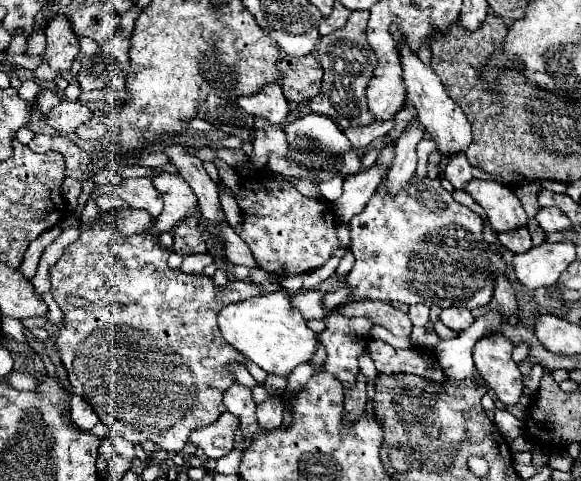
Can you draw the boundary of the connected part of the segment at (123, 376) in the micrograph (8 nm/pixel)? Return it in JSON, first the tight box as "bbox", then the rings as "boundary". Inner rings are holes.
{"bbox":[49,224,260,452],"boundary":[[[98,224],[92,230],[82,230],[78,242],[68,246],[60,260],[50,268],[49,276],[54,288],[54,300],[64,312],[62,332],[56,340],[60,358],[68,370],[74,392],[80,394],[108,426],[109,439],[122,436],[120,438],[126,438],[132,444],[140,442],[140,374],[148,374],[148,378],[164,378],[164,382],[168,382],[168,406],[180,406],[180,410],[164,414],[164,418],[160,418],[160,426],[152,426],[152,430],[144,434],[144,442],[152,440],[166,452],[180,452],[192,430],[218,420],[218,416],[226,410],[222,404],[222,394],[234,382],[234,376],[226,370],[226,364],[244,362],[244,356],[224,342],[216,324],[216,314],[226,304],[260,294],[256,284],[232,280],[220,288],[204,274],[184,274],[182,270],[172,270],[166,264],[166,250],[160,248],[150,236],[122,236],[116,224]],[[68,296],[84,298],[86,306],[70,304]],[[140,334],[152,334],[152,338],[156,338],[160,346],[168,346],[172,354],[152,350],[152,354],[148,354],[148,362],[140,366]]]}

